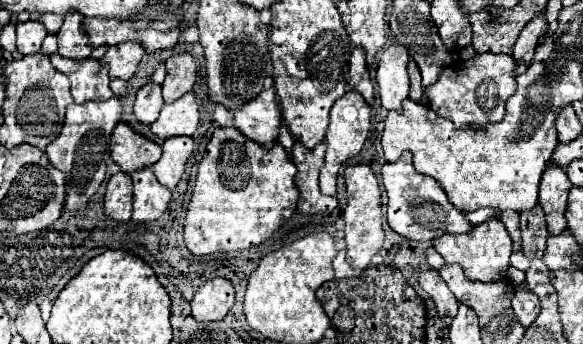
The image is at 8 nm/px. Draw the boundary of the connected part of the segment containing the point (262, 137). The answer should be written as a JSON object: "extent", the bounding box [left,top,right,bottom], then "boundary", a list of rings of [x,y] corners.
{"extent":[235,90,281,148],"boundary":[[[263,90],[255,100],[235,112],[235,124],[245,138],[271,148],[279,136],[281,112],[275,100],[275,90]]]}

